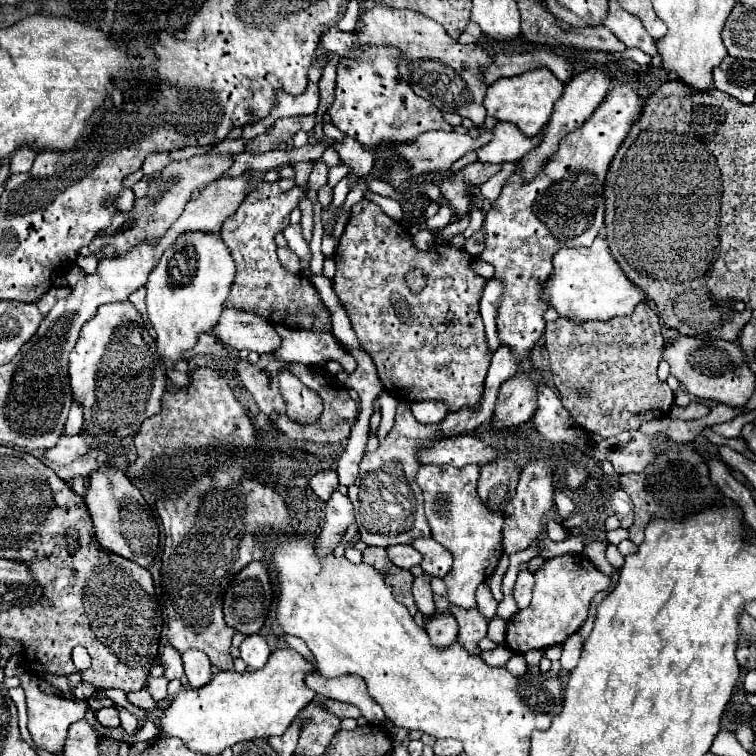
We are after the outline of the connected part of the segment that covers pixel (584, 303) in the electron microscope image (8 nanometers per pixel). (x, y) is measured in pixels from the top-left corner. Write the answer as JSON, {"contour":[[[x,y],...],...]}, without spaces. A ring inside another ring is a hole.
{"contour":[[[597,237],[591,247],[559,249],[553,255],[553,273],[541,295],[549,307],[569,321],[607,321],[611,317],[629,315],[637,303],[645,299],[643,289],[633,285],[621,271],[619,263],[607,249],[607,241]]]}

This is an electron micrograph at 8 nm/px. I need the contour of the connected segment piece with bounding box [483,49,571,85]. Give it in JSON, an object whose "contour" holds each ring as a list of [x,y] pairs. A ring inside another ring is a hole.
{"contour":[[[549,49],[521,53],[521,55],[495,53],[495,55],[491,55],[491,65],[483,67],[483,81],[485,81],[485,85],[491,85],[501,77],[517,77],[521,73],[527,73],[527,71],[539,69],[539,67],[551,69],[551,73],[555,73],[555,77],[559,77],[559,81],[569,83],[569,77],[571,77],[569,63]]]}

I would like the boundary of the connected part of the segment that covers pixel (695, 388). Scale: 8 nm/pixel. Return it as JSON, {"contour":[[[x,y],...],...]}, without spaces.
{"contour":[[[679,335],[675,341],[665,345],[661,361],[667,361],[669,373],[685,387],[687,393],[699,399],[719,401],[729,407],[743,407],[753,393],[753,371],[747,367],[743,351],[737,341],[703,341],[697,337]]]}

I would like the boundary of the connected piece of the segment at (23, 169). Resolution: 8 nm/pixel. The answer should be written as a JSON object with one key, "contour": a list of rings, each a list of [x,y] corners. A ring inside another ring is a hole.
{"contour":[[[23,145],[21,149],[15,151],[15,155],[11,157],[11,173],[29,173],[31,171],[31,165],[33,165],[33,159],[35,159],[37,151]]]}

